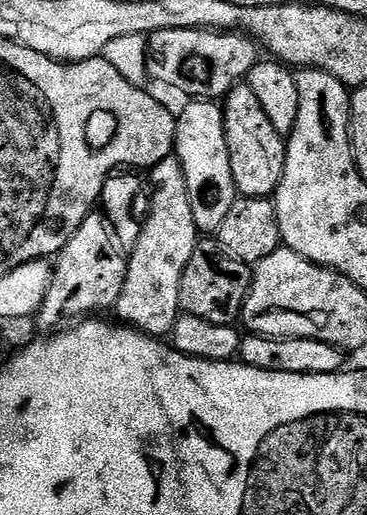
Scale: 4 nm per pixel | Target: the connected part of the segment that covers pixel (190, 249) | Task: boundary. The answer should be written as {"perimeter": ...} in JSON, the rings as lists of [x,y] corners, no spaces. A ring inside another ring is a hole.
{"perimeter":[[[177,157],[162,159],[148,172],[148,184],[154,187],[150,196],[150,213],[142,224],[142,233],[136,246],[129,253],[126,262],[124,290],[120,290],[120,298],[116,305],[117,319],[121,323],[145,332],[155,338],[169,337],[180,315],[180,278],[184,278],[184,266],[188,266],[188,258],[196,250],[200,242],[200,233],[196,226],[196,218],[192,218],[192,205],[188,202],[188,182],[184,182],[184,170]]]}

